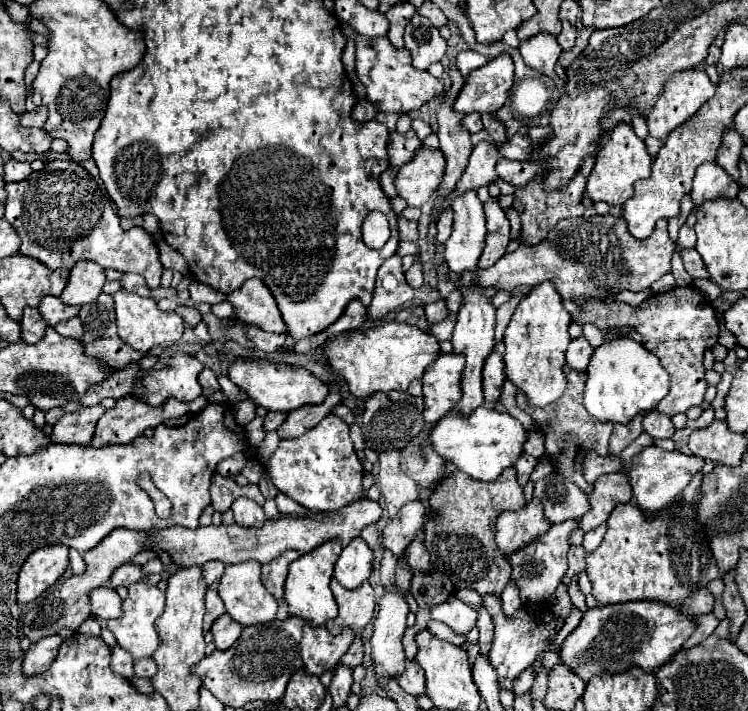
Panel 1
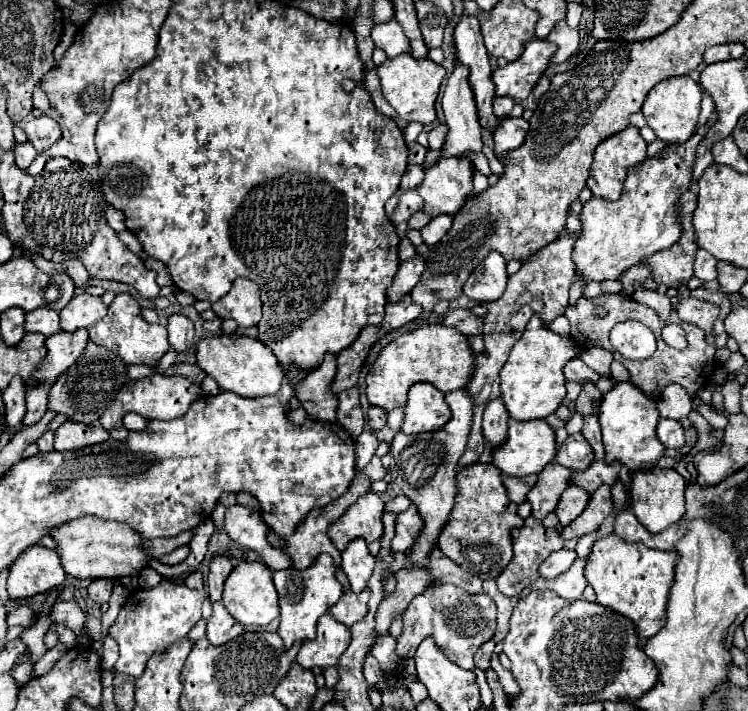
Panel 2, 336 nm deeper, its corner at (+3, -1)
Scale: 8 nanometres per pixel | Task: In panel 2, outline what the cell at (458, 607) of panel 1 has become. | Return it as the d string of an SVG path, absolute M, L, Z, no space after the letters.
M430 584L420 596L416 596L406 612L402 614L402 620L404 620L404 634L398 638L398 644L396 644L396 654L400 658L404 656L414 656L414 650L418 648L418 644L426 638L426 636L432 636L436 638L436 644L438 648L452 660L456 662L458 666L466 668L466 670L472 670L474 668L474 652L486 642L492 638L494 634L494 628L496 628L496 604L486 596L486 594L468 594L464 592L462 588L458 586L452 586L452 584Z

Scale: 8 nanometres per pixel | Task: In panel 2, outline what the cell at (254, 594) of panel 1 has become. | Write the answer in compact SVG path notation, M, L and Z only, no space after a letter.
M242 560L238 562L238 566L232 570L232 574L228 576L226 584L224 584L224 596L222 596L222 604L226 606L226 610L244 626L266 626L270 624L274 618L278 618L278 594L276 588L272 584L272 572L264 562L248 562Z

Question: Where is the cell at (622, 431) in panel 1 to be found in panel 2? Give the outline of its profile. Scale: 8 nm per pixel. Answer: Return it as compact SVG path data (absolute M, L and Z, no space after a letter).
M604 460L600 462L592 462L586 470L580 470L580 472L572 472L572 482L580 488L584 488L586 492L594 492L600 484L608 484L612 486L618 478L618 472L620 472L621 464L618 461L608 464Z

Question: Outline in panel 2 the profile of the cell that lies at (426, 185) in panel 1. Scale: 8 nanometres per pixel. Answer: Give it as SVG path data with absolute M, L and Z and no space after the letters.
M444 158L430 170L418 186L424 198L424 212L430 216L456 214L472 192L472 164L466 158Z

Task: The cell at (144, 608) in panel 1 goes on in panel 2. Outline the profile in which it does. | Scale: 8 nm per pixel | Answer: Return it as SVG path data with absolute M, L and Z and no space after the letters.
M164 580L148 590L132 592L132 598L122 606L118 618L108 628L108 636L112 636L120 646L120 658L114 664L114 672L138 678L152 654L162 652L166 646L184 638L202 618L200 608L204 600L206 590L190 590L184 584L172 584L170 580Z

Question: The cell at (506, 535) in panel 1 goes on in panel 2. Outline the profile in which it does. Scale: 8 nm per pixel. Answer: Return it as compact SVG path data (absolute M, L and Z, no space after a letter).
M528 516L524 520L522 528L512 528L512 546L514 546L514 560L510 560L510 564L504 568L504 572L498 576L496 584L498 590L506 596L518 596L524 588L528 588L532 582L538 580L538 566L554 552L564 548L564 540L560 536L560 532L556 528L546 528L540 520Z

